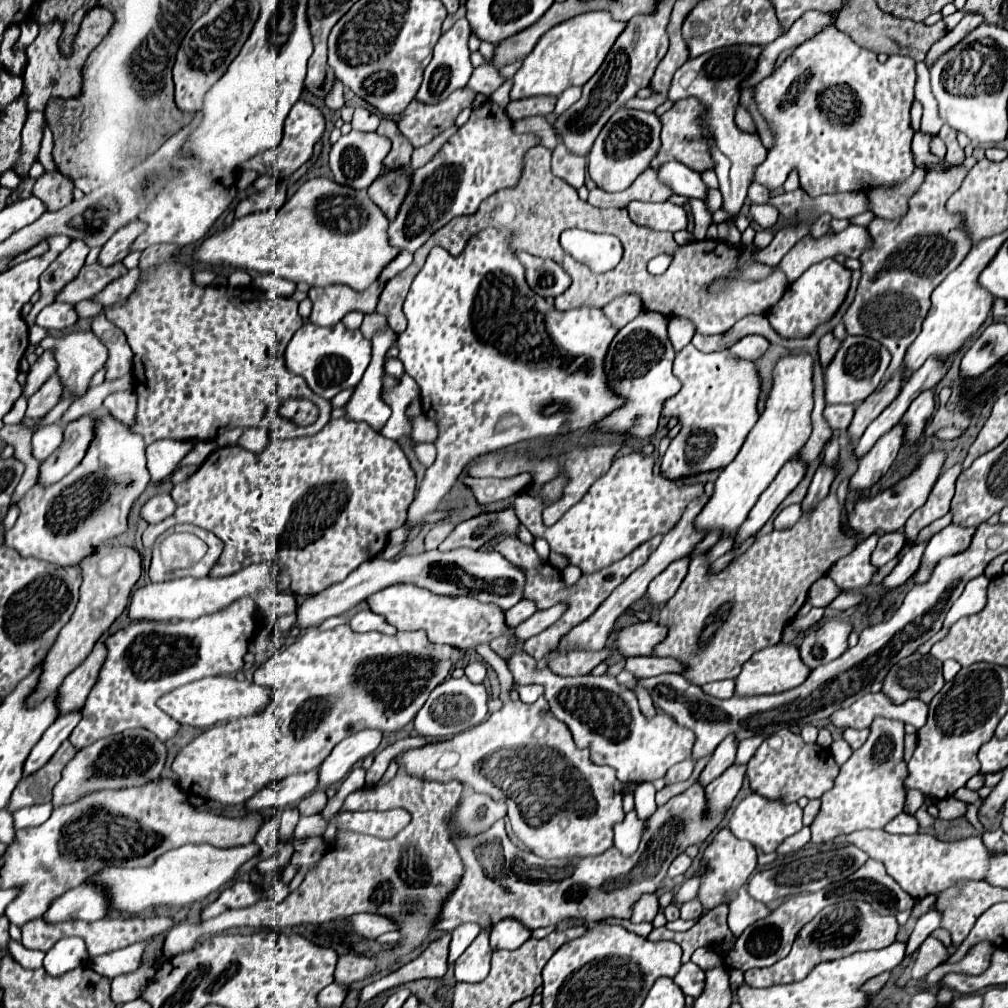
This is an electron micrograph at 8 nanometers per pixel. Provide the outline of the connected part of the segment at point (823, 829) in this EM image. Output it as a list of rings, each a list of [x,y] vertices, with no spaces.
[[[879,717],[869,727],[865,745],[841,765],[835,785],[821,797],[821,811],[811,825],[811,841],[827,843],[841,833],[857,829],[883,829],[893,817],[903,813],[907,763],[903,761],[903,723]]]

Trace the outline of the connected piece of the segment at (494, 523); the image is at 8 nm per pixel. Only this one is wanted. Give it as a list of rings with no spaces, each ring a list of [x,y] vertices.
[[[513,507],[499,513],[483,513],[469,521],[463,521],[455,527],[455,531],[439,545],[441,551],[451,551],[459,547],[479,549],[485,543],[493,541],[499,535],[515,535],[519,527],[519,519],[513,513]]]

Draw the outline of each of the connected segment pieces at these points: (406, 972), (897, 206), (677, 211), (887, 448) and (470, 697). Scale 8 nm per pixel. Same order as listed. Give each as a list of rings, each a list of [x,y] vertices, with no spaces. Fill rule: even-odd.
[[[445,933],[443,937],[429,943],[417,959],[409,961],[407,965],[399,967],[397,971],[389,973],[387,977],[367,985],[361,991],[361,1001],[369,1001],[387,989],[393,989],[393,987],[399,987],[399,985],[405,985],[405,983],[411,983],[417,979],[425,979],[425,977],[427,979],[433,979],[433,977],[439,979],[439,977],[443,977],[447,973],[449,941],[451,941],[451,933]]]
[[[915,169],[913,177],[897,187],[875,187],[867,191],[869,210],[877,217],[897,219],[907,209],[907,199],[915,193],[915,189],[921,185],[925,175],[925,169]]]
[[[633,201],[627,205],[631,219],[637,225],[651,227],[655,231],[677,231],[677,243],[688,242],[687,211],[685,207],[673,205],[671,201],[663,203],[643,203],[643,201]]]
[[[897,423],[891,431],[887,431],[871,447],[871,451],[865,453],[865,457],[861,457],[859,469],[849,481],[849,489],[865,491],[873,483],[877,483],[881,479],[881,475],[887,473],[887,469],[895,461],[895,457],[899,453],[899,447],[903,445],[903,435],[905,435],[905,427],[901,427],[901,423]]]
[[[467,677],[461,679],[445,679],[437,685],[421,711],[415,717],[415,729],[423,737],[453,737],[463,733],[475,725],[479,725],[487,717],[487,689],[485,685],[471,683]]]

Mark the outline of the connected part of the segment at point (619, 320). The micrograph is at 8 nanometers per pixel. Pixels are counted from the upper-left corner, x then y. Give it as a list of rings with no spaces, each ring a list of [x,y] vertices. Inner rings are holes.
[[[619,295],[615,301],[603,307],[603,313],[613,319],[615,327],[625,327],[641,313],[641,309],[641,299],[637,299],[637,295]]]

